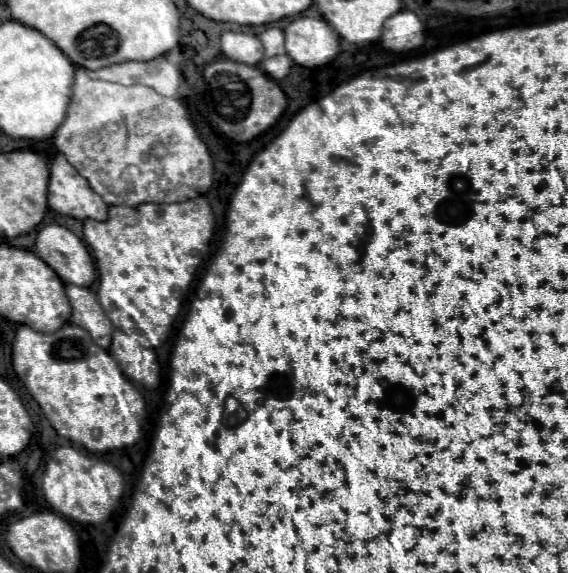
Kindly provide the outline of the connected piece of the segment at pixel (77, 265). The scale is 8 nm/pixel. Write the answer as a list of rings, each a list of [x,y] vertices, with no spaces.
[[[48,224],[38,232],[34,252],[52,266],[64,284],[90,286],[96,278],[96,268],[86,244],[60,224]]]

